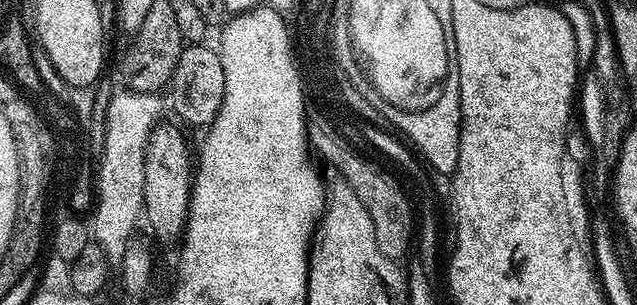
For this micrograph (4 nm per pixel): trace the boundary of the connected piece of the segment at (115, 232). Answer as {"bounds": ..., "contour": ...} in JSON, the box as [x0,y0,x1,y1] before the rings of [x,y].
{"bounds":[94,90,165,261],"contour":[[[123,90],[114,95],[106,118],[106,133],[97,165],[97,199],[94,201],[94,243],[100,244],[112,261],[122,261],[125,246],[136,235],[143,216],[143,187],[145,186],[145,154],[147,140],[155,125],[164,119],[165,104],[154,92]]]}

